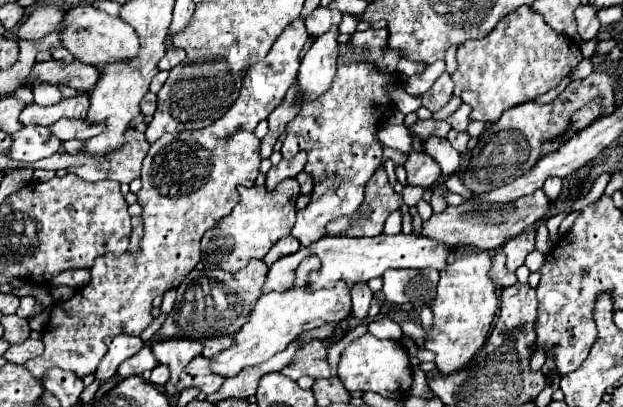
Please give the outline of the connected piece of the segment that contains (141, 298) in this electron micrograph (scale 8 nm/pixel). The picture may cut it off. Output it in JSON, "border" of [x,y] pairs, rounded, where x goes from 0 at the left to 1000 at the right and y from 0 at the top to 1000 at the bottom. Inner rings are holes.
{"border":[[[475,44],[443,98],[430,138],[421,152],[398,167],[398,177],[392,182],[392,206],[382,246],[353,295],[347,295],[334,314],[321,314],[311,324],[263,329],[257,344],[250,344],[241,359],[228,403],[228,467],[222,472],[222,501],[231,511],[228,521],[231,585],[225,590],[228,624],[218,631],[202,619],[194,629],[169,624],[164,634],[157,634],[148,658],[144,698],[128,708],[125,722],[119,722],[112,737],[87,752],[67,830],[71,870],[42,889],[42,904],[64,939],[71,914],[80,904],[116,909],[128,929],[135,929],[138,919],[151,919],[161,885],[170,870],[170,845],[167,845],[170,826],[189,826],[189,821],[225,826],[244,796],[247,786],[241,771],[244,737],[250,727],[260,727],[266,713],[289,703],[299,673],[321,644],[321,585],[327,580],[327,570],[347,555],[347,545],[366,531],[379,506],[379,496],[385,496],[382,457],[404,457],[411,447],[421,388],[417,388],[417,344],[408,334],[408,314],[417,295],[427,295],[443,260],[449,260],[462,216],[472,206],[482,167],[478,133],[491,108],[491,98],[494,98],[491,64],[482,44]]]}

